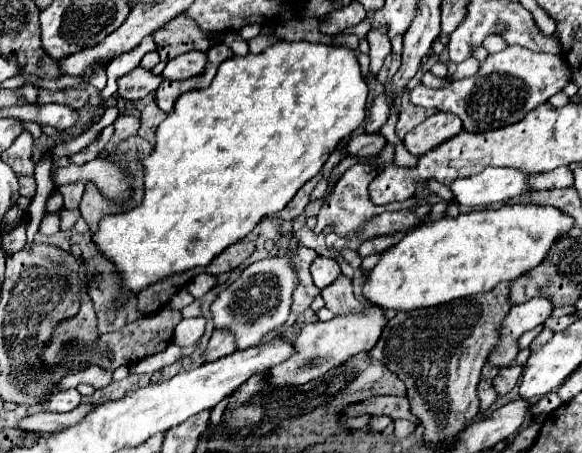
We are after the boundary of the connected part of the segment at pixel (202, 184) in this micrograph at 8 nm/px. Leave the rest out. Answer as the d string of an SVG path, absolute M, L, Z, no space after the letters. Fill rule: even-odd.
M278 41L270 47L266 47L266 51L258 53L258 55L248 53L246 57L230 57L228 61L224 61L218 67L218 73L212 79L210 87L184 93L176 101L174 111L168 113L168 117L158 125L156 143L154 143L152 153L140 161L142 171L144 171L144 199L142 199L142 203L126 213L122 211L122 213L114 213L114 215L104 215L98 223L98 229L92 233L92 243L96 245L96 249L108 261L112 261L116 265L116 273L122 279L126 295L136 295L142 289L146 289L146 287L154 285L156 281L162 281L174 273L184 273L194 267L206 267L226 247L244 239L260 223L262 217L270 217L270 215L276 215L278 211L282 211L290 203L290 199L296 195L296 191L306 181L310 181L314 175L318 175L318 171L322 169L322 165L326 163L330 153L338 147L338 143L344 137L348 137L364 121L366 97L368 97L368 87L362 79L360 65L358 65L354 51L350 51L346 47L334 47L334 45L328 47L322 43L308 43L308 41L292 41L292 43Z

